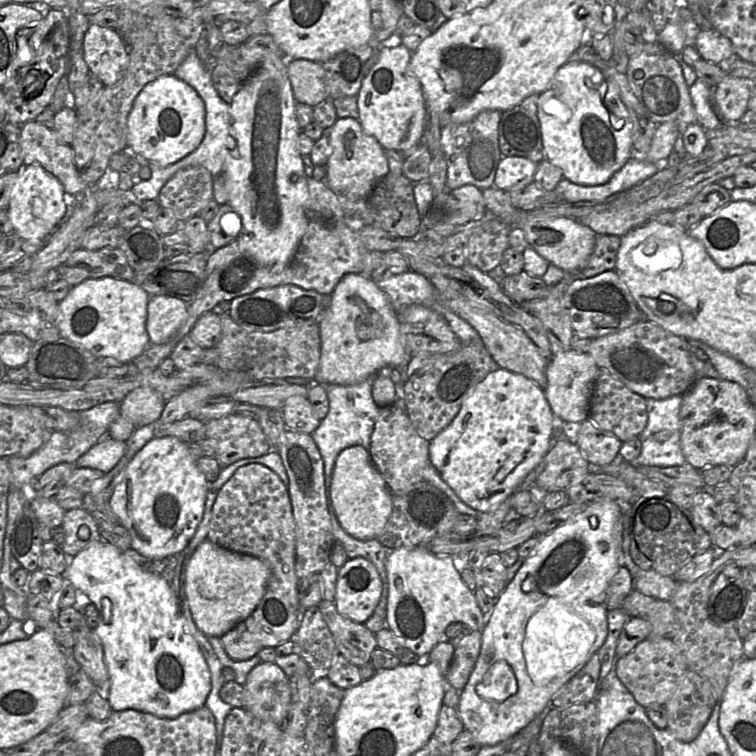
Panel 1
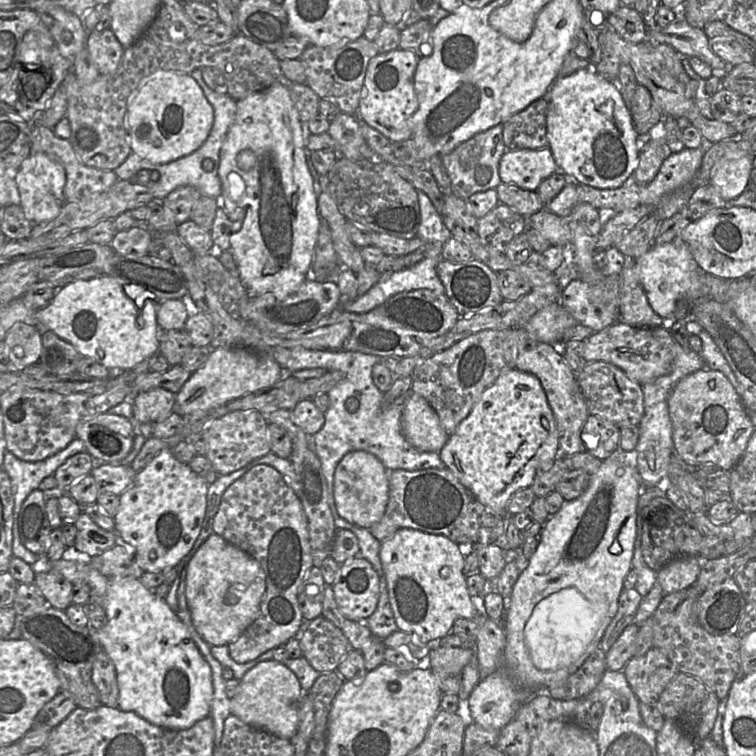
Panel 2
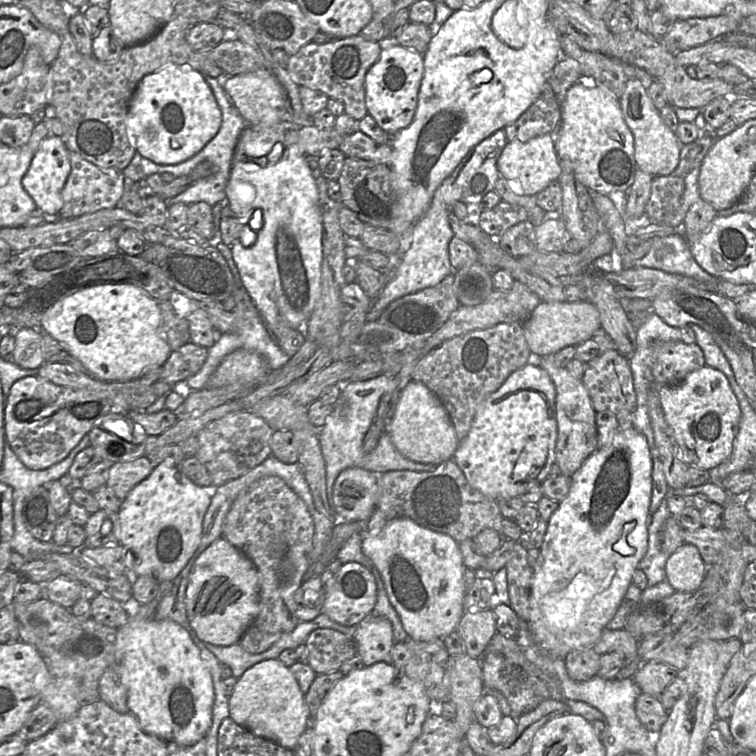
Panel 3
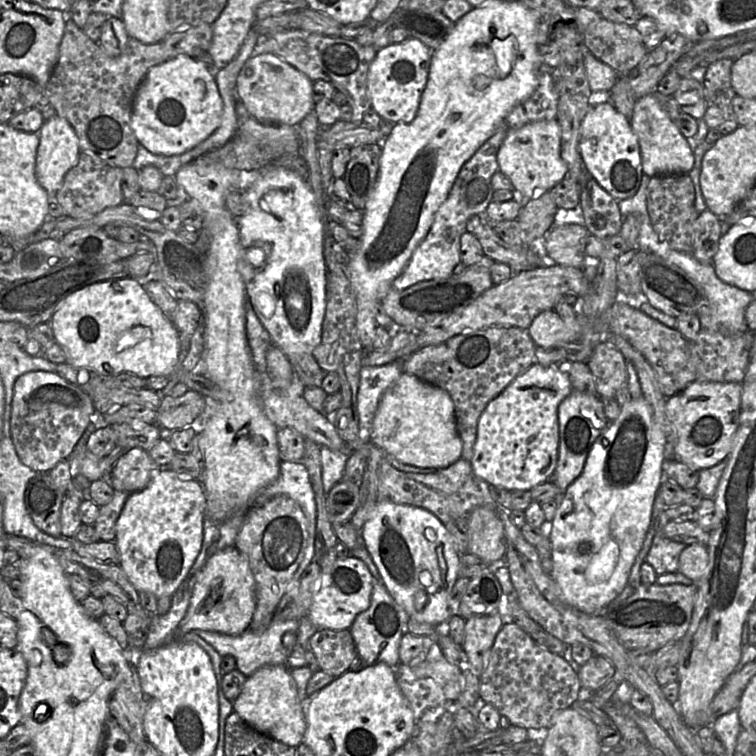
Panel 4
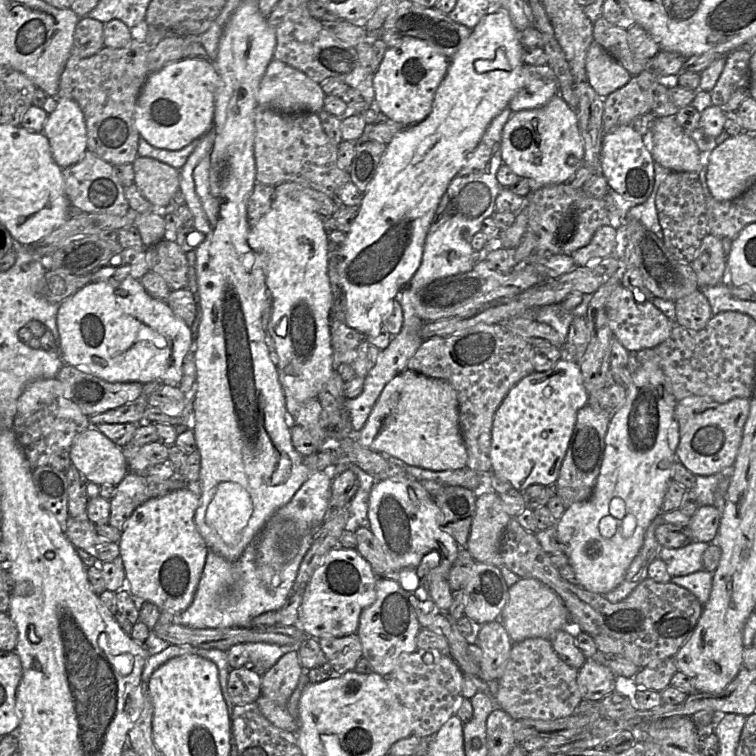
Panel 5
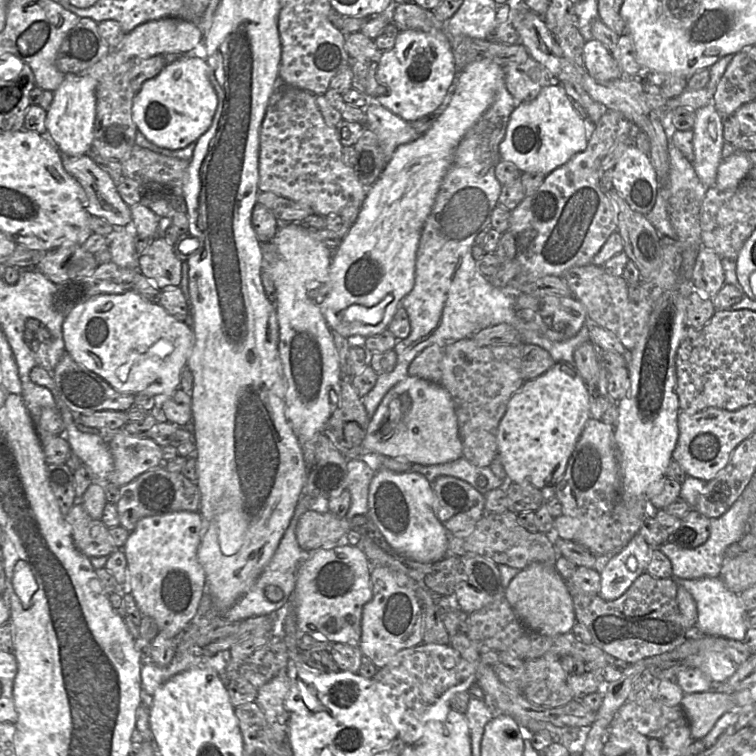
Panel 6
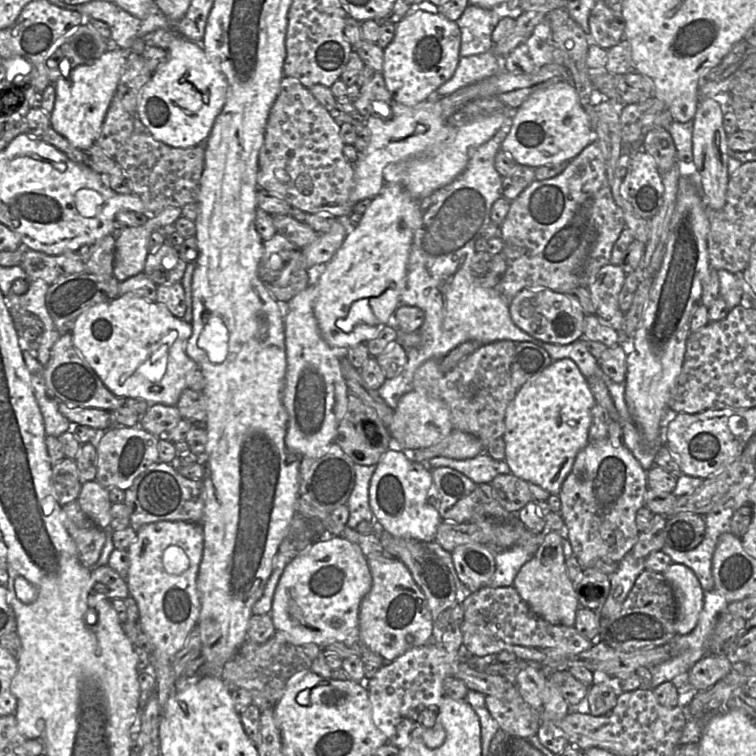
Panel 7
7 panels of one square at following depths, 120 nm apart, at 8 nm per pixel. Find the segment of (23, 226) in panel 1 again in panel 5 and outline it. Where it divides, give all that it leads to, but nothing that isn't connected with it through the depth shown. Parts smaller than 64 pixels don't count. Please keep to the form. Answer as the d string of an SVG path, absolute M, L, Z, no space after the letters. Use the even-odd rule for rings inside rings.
M71 99L57 100L55 110L48 115L42 131L49 140L51 153L56 164L64 169L82 158L87 151L87 131L83 112L79 105Z

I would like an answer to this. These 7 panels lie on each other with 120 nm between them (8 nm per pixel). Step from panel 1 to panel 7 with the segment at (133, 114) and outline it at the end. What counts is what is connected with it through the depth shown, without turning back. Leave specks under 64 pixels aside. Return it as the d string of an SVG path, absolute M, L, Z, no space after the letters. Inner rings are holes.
M174 31L166 61L155 70L140 92L136 116L155 140L171 147L205 145L224 107L226 92L225 76L209 60L201 43Z

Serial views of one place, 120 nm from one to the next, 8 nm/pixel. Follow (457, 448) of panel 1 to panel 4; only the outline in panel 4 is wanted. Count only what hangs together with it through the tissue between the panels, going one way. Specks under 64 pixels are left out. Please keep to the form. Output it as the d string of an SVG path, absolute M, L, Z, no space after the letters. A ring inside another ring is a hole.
M533 363L518 375L484 409L477 427L477 438L470 465L489 485L508 491L530 491L553 475L559 448L559 404L573 386L565 369L548 369Z

